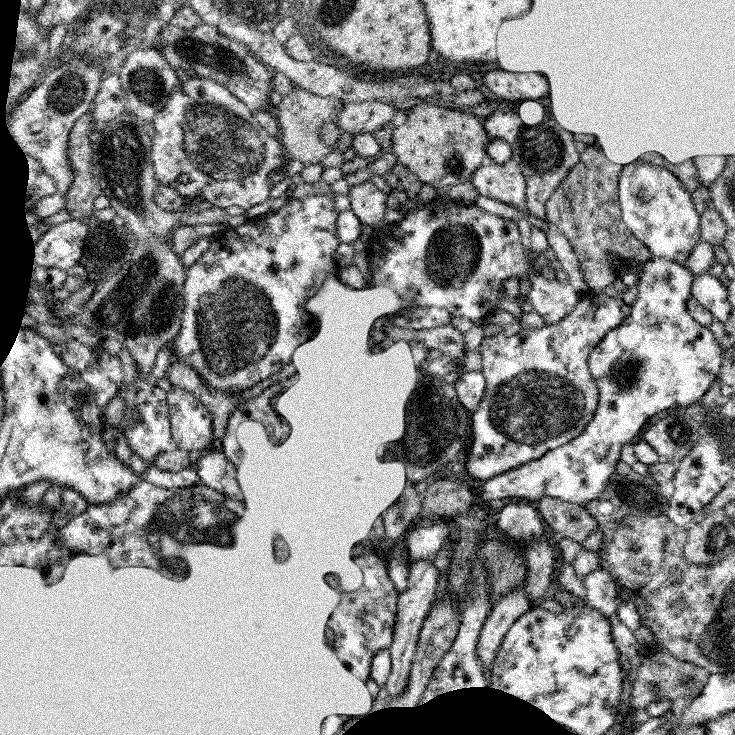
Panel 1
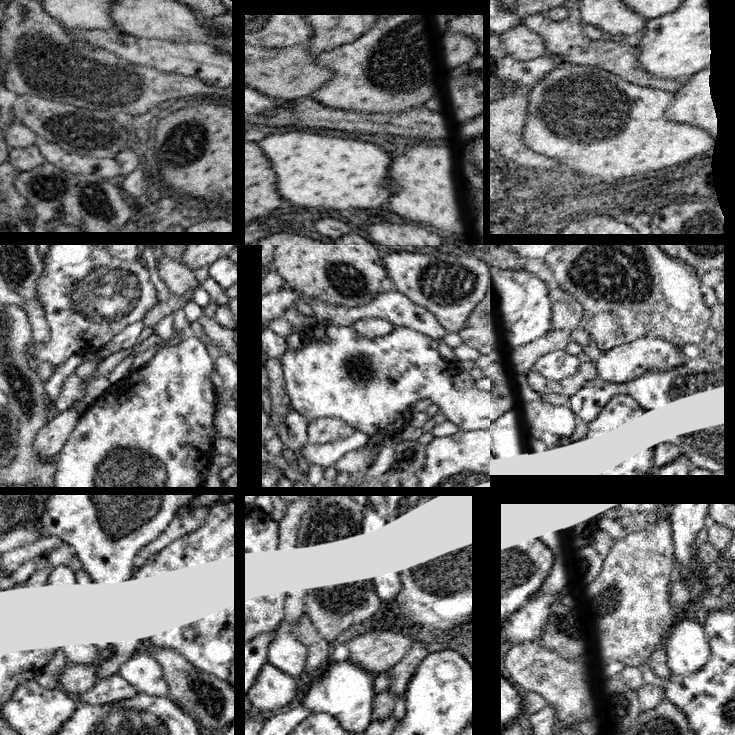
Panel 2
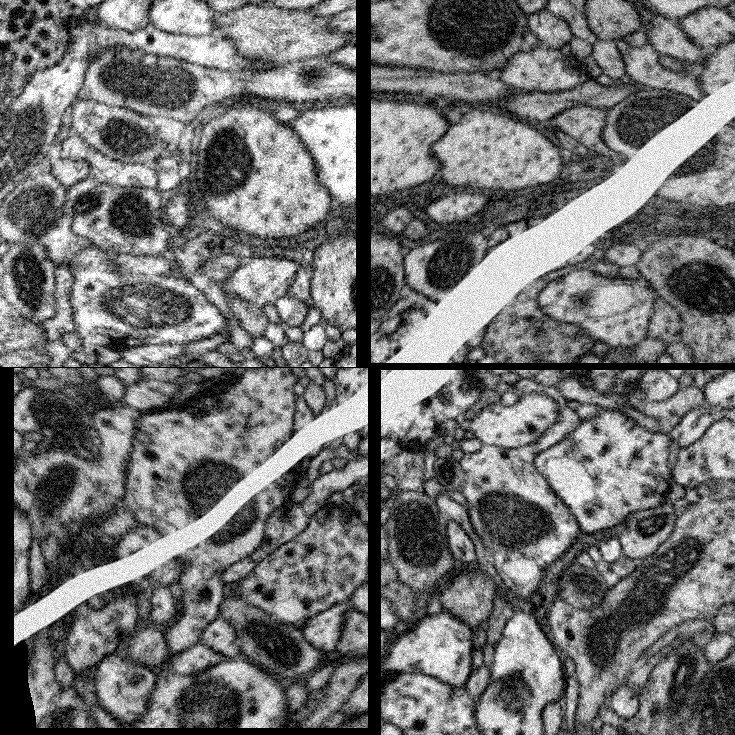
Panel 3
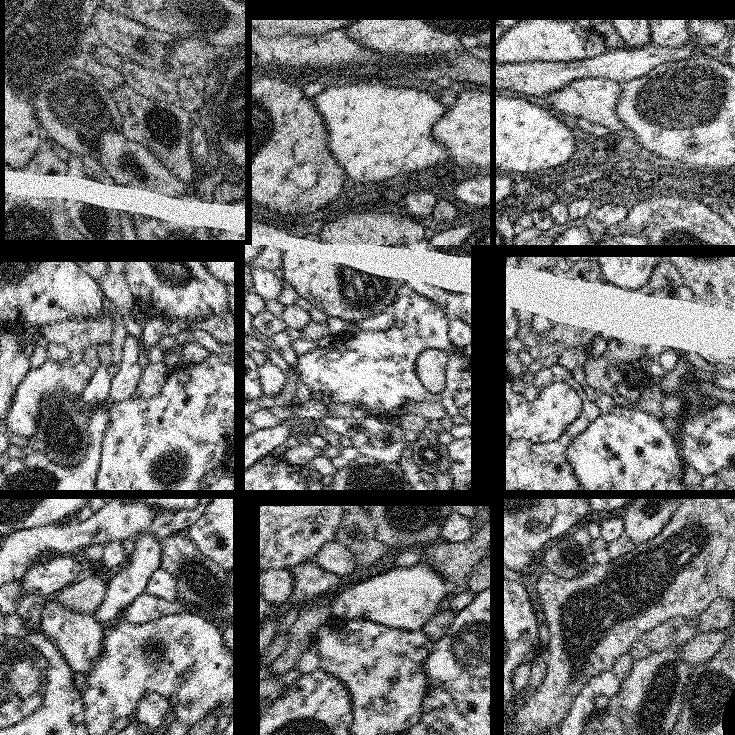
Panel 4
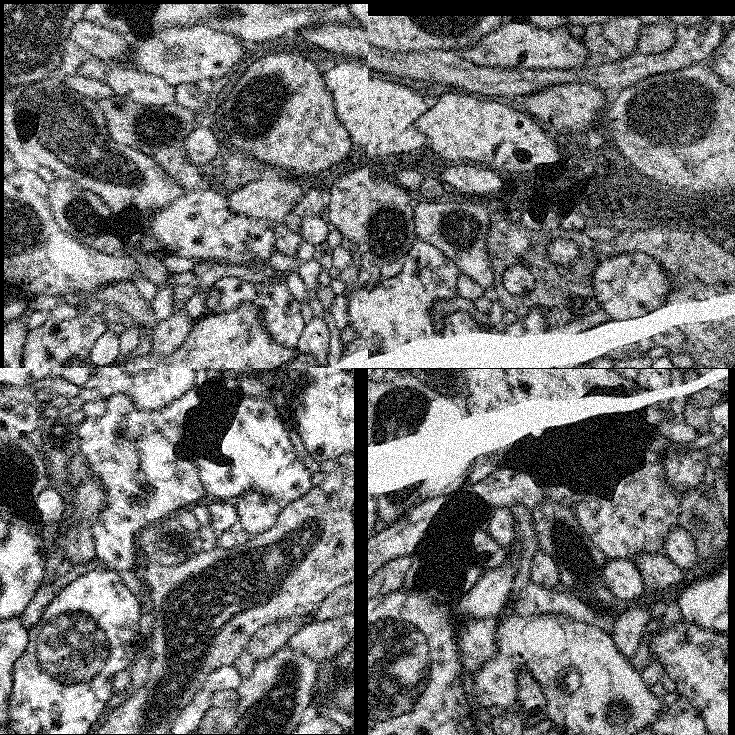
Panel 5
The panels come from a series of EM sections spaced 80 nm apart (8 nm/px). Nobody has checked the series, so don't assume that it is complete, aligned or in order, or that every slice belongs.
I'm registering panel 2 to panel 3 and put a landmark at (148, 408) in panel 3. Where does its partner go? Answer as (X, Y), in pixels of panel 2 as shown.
(76, 415)

